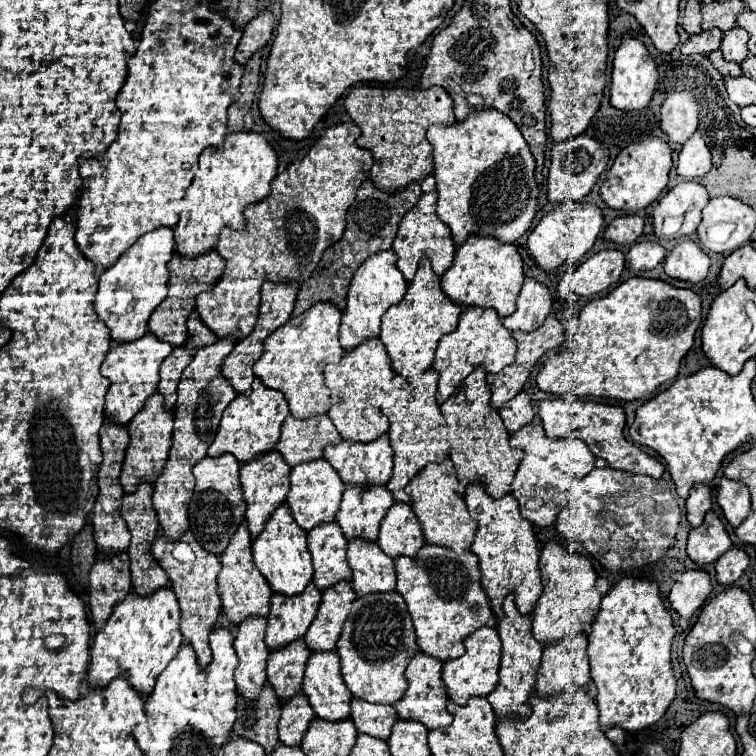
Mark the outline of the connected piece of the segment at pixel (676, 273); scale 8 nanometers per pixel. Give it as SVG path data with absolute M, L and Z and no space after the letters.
M691 238L679 240L677 246L669 252L669 256L663 262L667 276L677 278L677 280L685 280L691 284L701 282L707 276L709 266L711 266L709 256Z

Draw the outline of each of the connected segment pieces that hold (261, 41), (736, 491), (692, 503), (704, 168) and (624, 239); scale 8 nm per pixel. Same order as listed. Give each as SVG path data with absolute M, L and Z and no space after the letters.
M269 10L259 12L253 20L247 22L247 26L243 30L243 36L239 40L237 52L235 52L235 60L239 64L245 64L255 50L263 48L269 42L271 32L273 32L273 22L275 22L275 18Z
M723 476L717 502L731 526L739 526L739 522L743 522L743 518L749 514L749 490L739 480L729 480Z
M695 484L689 490L689 498L687 498L687 520L689 520L689 524L699 526L709 508L711 508L711 490L709 490L709 486L707 484Z
M695 132L681 148L679 160L677 160L677 172L685 180L695 180L707 174L711 168L711 152L701 136L701 132Z
M627 214L613 218L613 222L605 228L603 238L615 244L631 244L641 234L643 234L643 218L637 214Z

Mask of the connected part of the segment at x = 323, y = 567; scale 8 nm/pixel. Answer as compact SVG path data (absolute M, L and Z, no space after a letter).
M325 522L309 530L309 552L313 556L313 582L325 590L339 578L351 578L347 564L347 540L337 522Z

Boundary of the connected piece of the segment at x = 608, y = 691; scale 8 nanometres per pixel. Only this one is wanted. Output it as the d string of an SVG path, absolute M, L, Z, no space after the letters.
M627 576L615 582L601 598L587 638L587 656L591 678L597 684L599 722L603 726L617 724L629 732L637 732L661 720L675 698L677 686L671 670L673 636L673 618L663 606L655 582Z

